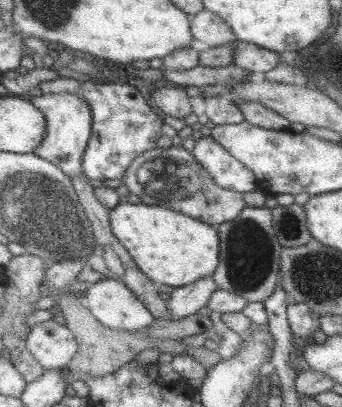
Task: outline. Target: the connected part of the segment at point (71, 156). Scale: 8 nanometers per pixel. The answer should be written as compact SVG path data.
M47 92L30 98L35 106L47 117L47 132L43 142L34 152L39 156L59 165L72 179L82 178L84 171L84 156L90 143L93 131L93 114L88 102L78 94L72 92L60 92L55 94Z

